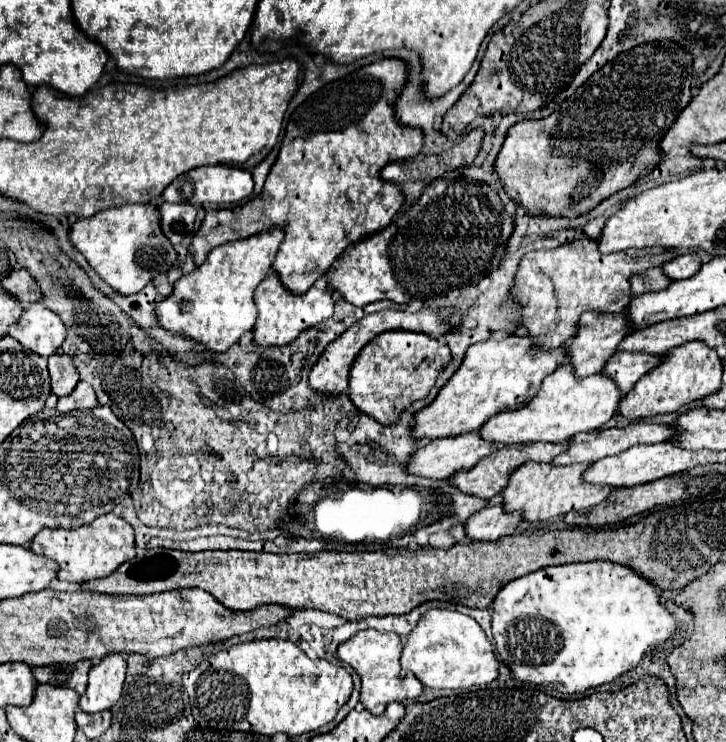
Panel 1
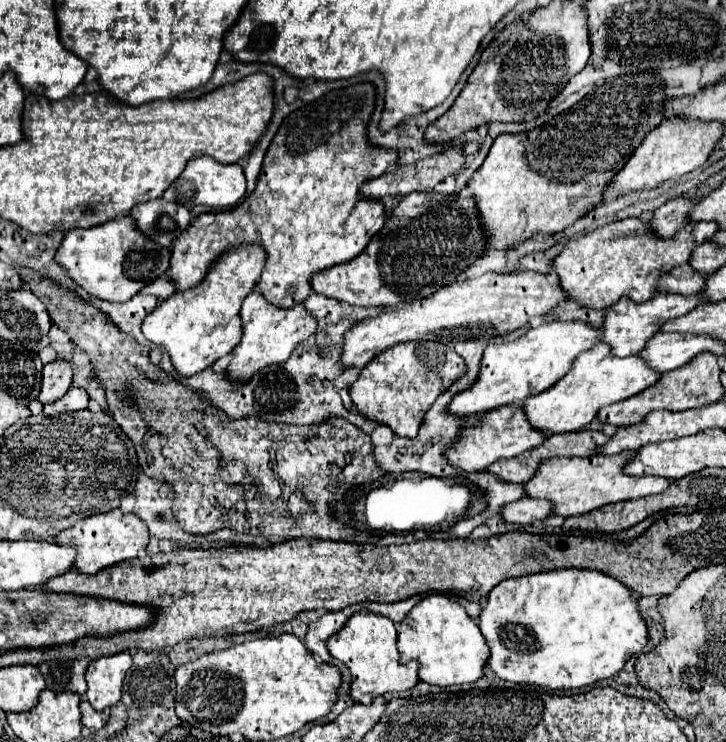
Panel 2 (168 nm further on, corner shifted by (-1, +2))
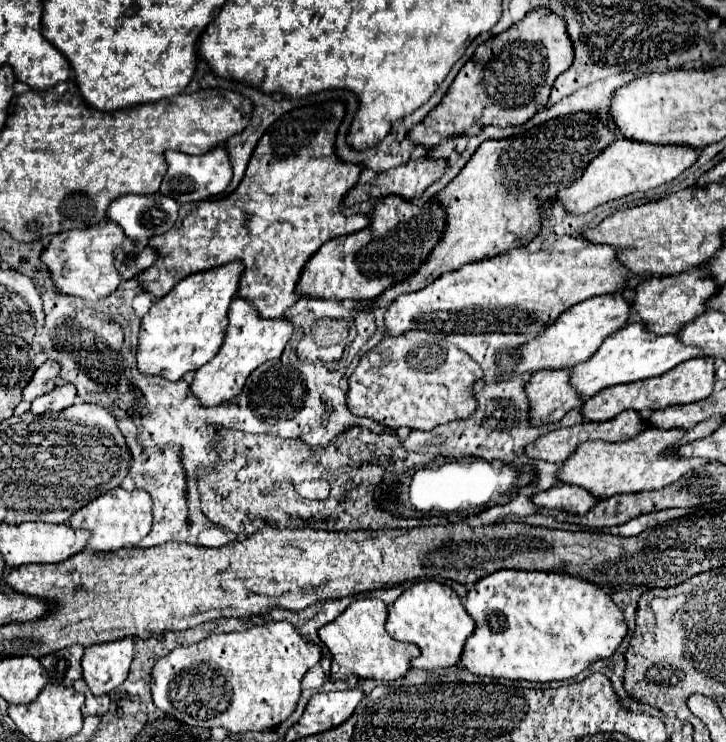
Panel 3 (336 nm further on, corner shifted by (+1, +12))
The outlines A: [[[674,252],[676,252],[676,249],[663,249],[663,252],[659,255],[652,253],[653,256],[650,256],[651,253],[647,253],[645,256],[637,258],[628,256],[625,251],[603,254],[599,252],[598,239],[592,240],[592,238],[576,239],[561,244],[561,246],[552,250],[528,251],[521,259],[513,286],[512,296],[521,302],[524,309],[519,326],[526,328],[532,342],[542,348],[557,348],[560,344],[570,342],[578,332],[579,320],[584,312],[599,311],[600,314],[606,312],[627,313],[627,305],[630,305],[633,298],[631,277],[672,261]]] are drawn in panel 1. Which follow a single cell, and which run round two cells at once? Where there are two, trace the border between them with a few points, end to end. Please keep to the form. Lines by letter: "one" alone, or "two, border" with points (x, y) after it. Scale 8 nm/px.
A: one

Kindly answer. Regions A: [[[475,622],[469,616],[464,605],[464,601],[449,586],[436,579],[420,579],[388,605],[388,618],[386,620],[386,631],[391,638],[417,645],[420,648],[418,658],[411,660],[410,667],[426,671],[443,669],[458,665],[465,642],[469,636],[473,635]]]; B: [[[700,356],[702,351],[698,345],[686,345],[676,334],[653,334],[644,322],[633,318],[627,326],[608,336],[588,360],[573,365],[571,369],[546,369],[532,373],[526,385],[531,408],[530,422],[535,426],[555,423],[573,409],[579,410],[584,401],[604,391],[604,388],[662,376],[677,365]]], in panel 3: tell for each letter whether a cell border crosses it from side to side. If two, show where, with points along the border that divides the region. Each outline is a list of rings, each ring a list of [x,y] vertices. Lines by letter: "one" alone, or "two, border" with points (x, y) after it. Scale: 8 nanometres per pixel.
A: one
B: two, border (570, 369), (569, 381), (584, 400)

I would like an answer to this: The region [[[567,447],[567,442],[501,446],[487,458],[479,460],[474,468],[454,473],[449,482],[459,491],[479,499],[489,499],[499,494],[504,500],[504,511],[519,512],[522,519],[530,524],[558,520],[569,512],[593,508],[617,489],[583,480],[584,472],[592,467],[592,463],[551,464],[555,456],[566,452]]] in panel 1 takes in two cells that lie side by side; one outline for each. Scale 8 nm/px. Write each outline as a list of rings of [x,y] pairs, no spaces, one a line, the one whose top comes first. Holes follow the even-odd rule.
[[[567,442],[562,444],[553,443],[520,443],[513,446],[501,446],[496,452],[479,460],[478,464],[467,471],[460,471],[451,476],[449,482],[461,492],[467,495],[476,496],[479,499],[489,499],[502,493],[508,485],[510,475],[512,475],[521,464],[528,461],[551,463],[555,456],[563,454],[567,450]]]
[[[536,461],[521,464],[510,475],[508,485],[502,493],[503,508],[506,512],[519,512],[522,519],[533,522],[547,522],[558,520],[563,515],[573,511],[591,509],[606,500],[617,487],[610,485],[591,484],[583,480],[584,472],[590,469],[592,463],[576,463],[569,465],[555,465]]]

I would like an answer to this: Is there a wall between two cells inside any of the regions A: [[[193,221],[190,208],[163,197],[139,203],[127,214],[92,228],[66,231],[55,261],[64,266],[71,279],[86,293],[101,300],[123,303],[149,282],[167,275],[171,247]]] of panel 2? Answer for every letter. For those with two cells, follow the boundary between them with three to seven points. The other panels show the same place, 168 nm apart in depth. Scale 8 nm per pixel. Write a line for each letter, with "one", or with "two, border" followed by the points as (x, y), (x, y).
A: two, border (127, 213), (145, 234), (160, 245), (170, 248)

